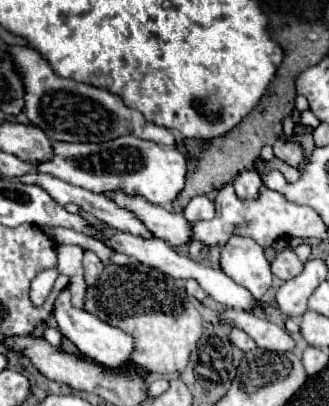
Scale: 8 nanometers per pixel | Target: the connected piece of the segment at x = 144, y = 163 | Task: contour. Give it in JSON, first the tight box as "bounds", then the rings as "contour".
{"bounds":[37,135,187,207],"contour":[[[135,135],[117,137],[113,139],[113,143],[107,145],[55,141],[53,149],[55,159],[37,163],[37,169],[43,173],[51,173],[67,183],[85,187],[93,193],[125,191],[127,195],[139,195],[145,197],[149,203],[165,207],[167,203],[173,203],[185,183],[187,163],[177,149],[139,139]]]}

